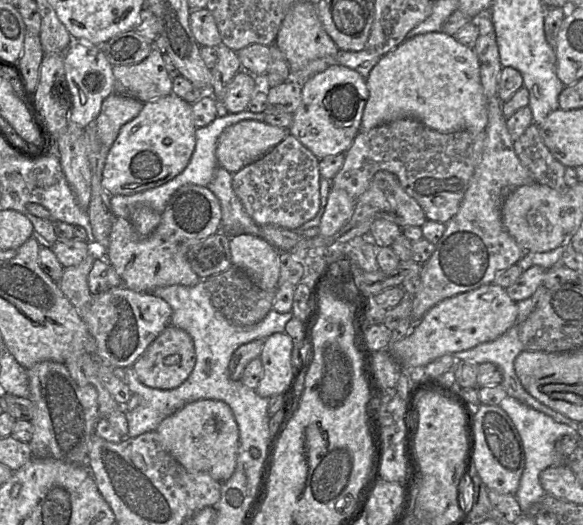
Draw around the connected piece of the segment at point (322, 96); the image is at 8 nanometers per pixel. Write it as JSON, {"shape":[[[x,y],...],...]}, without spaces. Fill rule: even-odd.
{"shape":[[[334,64],[304,82],[302,101],[293,113],[289,134],[319,159],[345,153],[360,132],[369,94],[366,79],[361,74],[346,66]]]}

